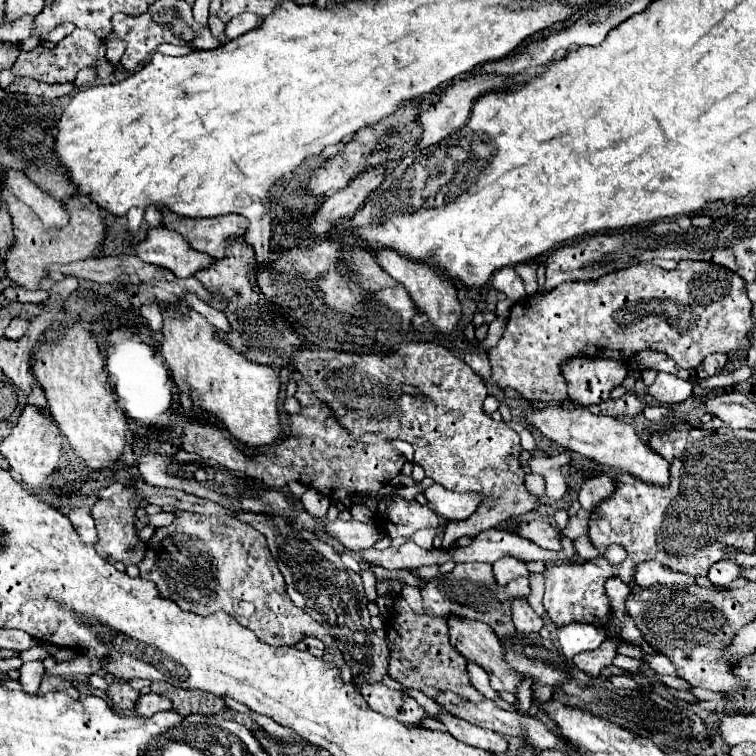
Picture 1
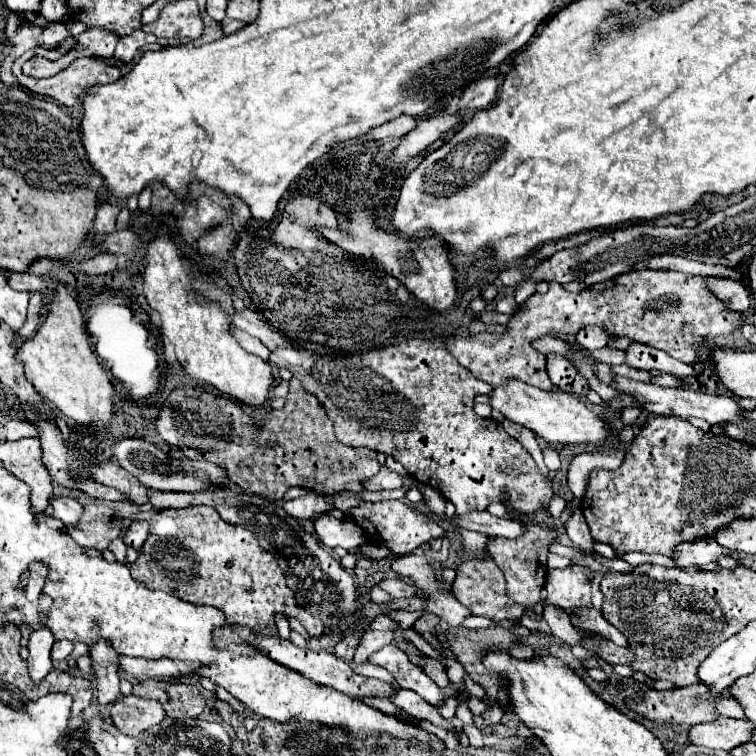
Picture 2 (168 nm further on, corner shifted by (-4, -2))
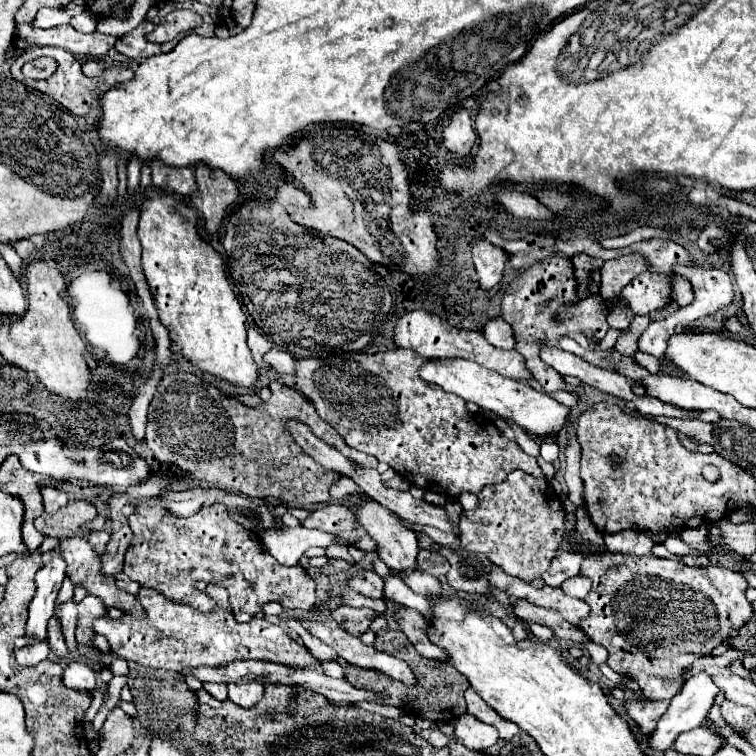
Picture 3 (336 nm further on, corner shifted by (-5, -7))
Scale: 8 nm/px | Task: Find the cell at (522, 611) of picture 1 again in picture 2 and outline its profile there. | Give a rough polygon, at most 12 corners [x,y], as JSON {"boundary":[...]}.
{"boundary":[[538,510],[522,538],[490,538],[510,600],[534,614],[556,532]]}

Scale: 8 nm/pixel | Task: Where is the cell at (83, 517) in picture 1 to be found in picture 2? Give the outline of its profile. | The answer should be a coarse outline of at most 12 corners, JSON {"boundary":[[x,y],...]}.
{"boundary":[[52,498],[54,516],[76,526],[84,508],[74,498]]}

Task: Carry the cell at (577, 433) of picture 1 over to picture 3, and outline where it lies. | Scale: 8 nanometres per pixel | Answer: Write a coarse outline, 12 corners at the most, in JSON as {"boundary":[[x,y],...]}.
{"boundary":[[429,359],[419,377],[511,417],[535,439],[569,407],[469,359]]}

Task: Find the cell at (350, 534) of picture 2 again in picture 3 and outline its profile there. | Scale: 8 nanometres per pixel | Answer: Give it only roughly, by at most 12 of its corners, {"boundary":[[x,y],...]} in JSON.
{"boundary":[[269,527],[259,533],[263,551],[281,565],[297,565],[309,547],[337,543],[305,527]]}

